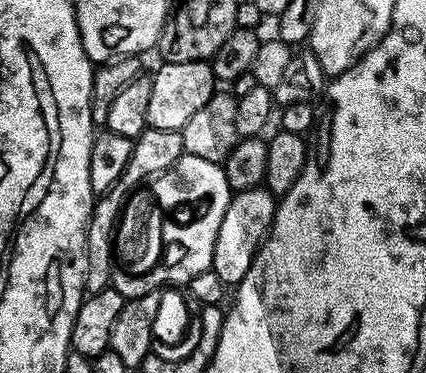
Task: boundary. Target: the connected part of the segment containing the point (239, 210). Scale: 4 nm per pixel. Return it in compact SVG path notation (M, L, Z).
M265 186L231 195L228 210L224 210L224 222L220 222L220 234L216 234L216 250L212 254L213 270L220 274L220 282L236 286L244 274L248 274L248 266L252 266L258 247L274 223L275 207L276 198Z

